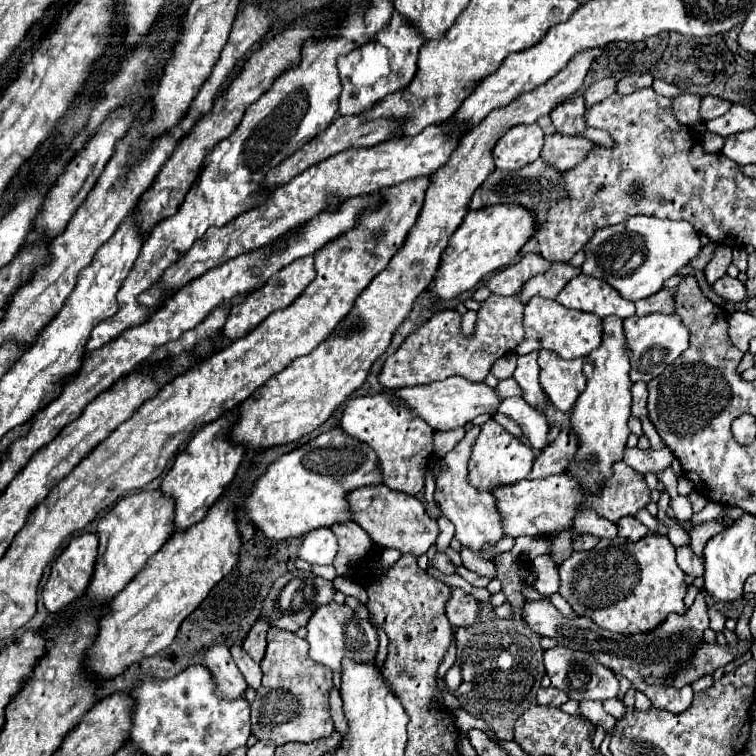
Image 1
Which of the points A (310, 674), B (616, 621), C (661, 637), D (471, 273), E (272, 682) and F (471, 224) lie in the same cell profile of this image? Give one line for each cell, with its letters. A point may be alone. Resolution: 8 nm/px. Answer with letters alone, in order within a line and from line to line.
A E
B
C
D F

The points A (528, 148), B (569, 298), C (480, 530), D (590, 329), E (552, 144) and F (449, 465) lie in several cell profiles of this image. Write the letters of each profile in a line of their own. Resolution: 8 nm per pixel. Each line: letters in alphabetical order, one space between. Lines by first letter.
A
B
C F
D
E

